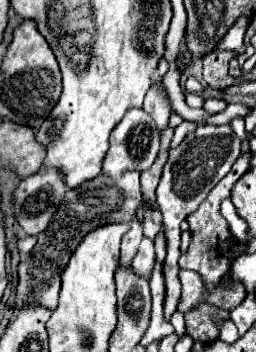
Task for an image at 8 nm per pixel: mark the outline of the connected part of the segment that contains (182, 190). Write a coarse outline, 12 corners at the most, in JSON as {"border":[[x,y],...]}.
{"border":[[228,125],[170,149],[156,203],[168,241],[164,315],[180,299],[180,223],[240,155]]}

